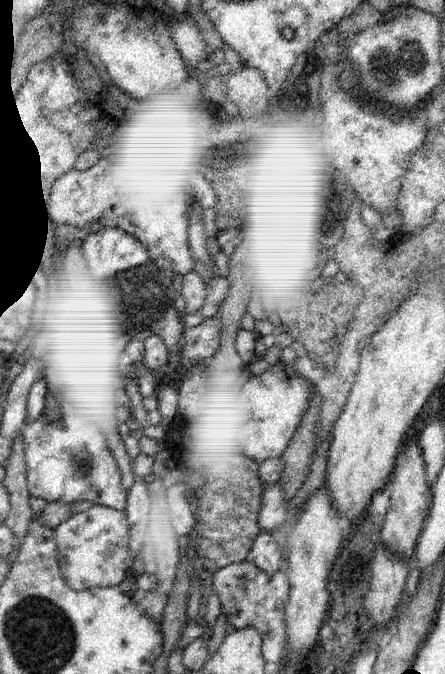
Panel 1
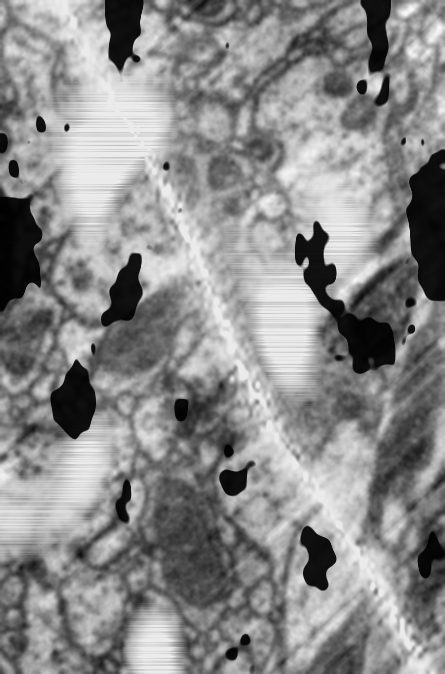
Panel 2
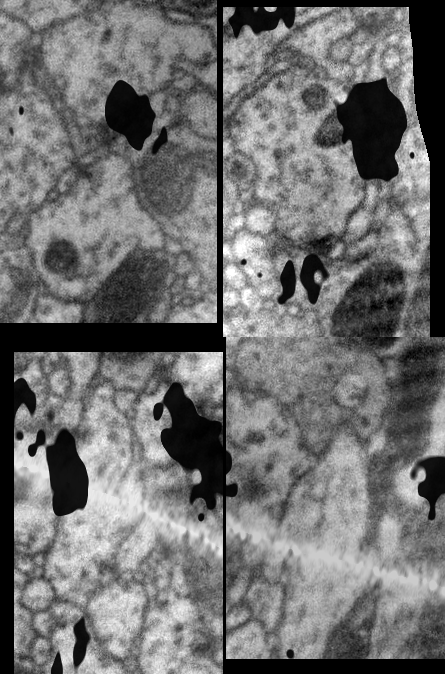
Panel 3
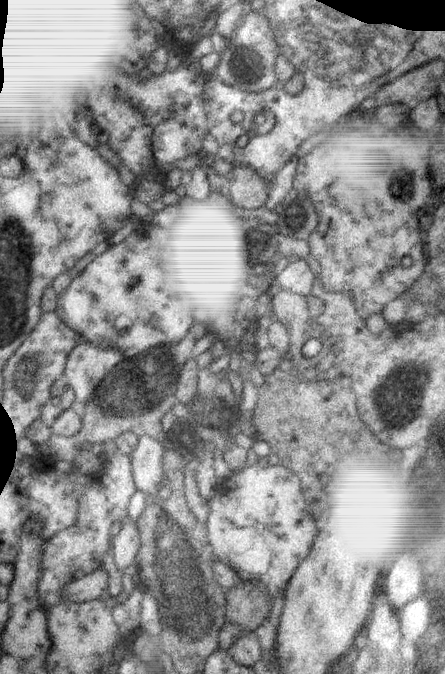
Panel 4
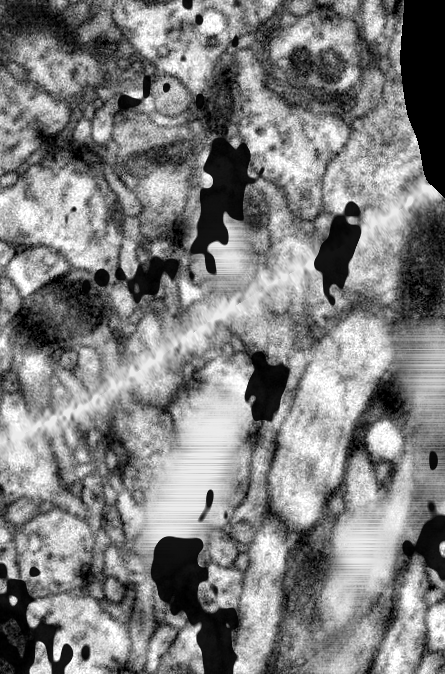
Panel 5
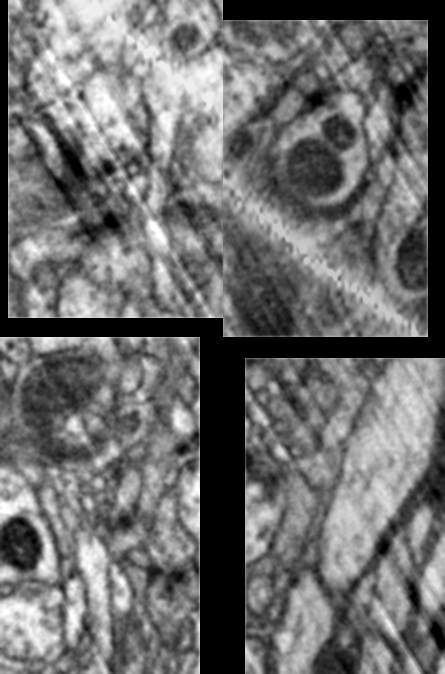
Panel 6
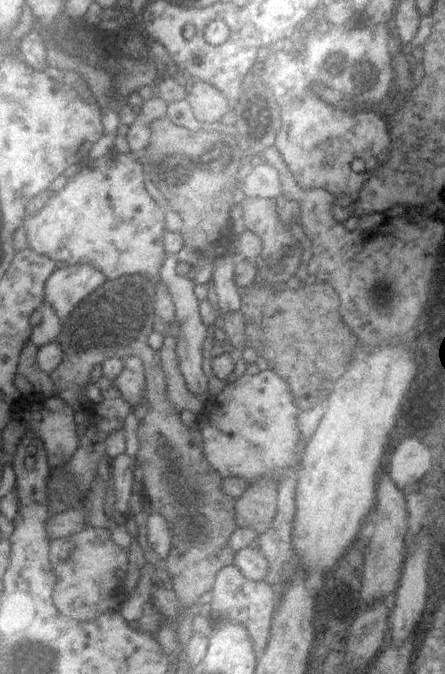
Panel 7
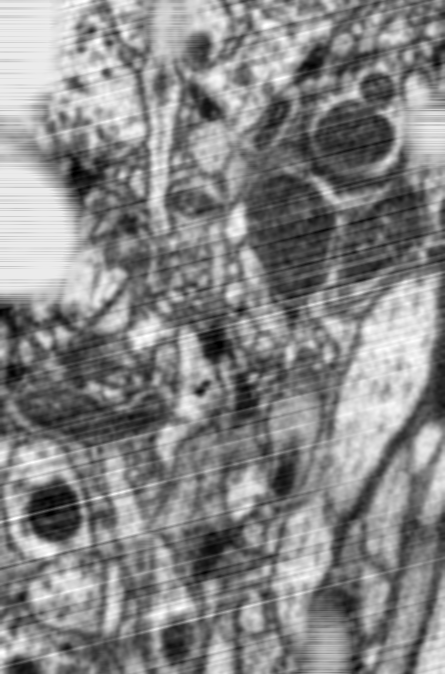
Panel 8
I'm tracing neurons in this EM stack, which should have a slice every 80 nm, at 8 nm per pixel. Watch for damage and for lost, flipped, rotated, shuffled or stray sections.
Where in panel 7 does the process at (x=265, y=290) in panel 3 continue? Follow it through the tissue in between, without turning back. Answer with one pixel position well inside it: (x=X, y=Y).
(x=260, y=214)

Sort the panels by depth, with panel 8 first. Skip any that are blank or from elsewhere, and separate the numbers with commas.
8, 6, 1, 5, 7, 4, 2, 3

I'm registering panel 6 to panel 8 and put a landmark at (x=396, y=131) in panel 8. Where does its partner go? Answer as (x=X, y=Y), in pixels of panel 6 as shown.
(x=354, y=171)

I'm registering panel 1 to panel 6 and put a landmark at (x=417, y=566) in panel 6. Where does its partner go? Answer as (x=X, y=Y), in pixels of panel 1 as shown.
(x=433, y=468)

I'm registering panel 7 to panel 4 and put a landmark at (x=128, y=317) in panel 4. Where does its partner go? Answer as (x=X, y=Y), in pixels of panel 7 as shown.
(x=103, y=242)

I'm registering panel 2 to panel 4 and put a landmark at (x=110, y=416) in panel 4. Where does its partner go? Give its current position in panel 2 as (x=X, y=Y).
(x=105, y=381)

